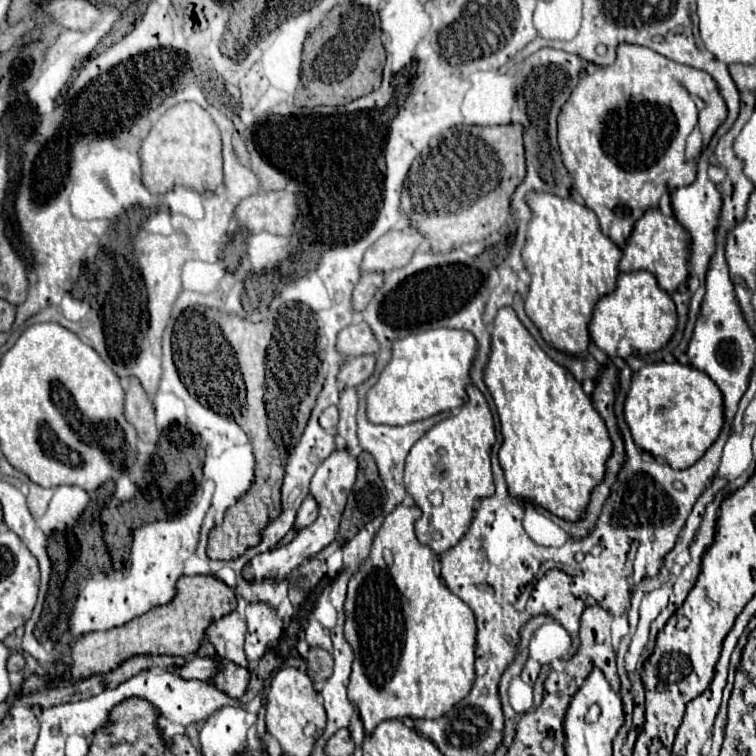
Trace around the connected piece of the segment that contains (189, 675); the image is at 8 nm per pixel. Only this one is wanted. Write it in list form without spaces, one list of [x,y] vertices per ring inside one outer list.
[[[187,657],[185,665],[171,667],[171,671],[181,675],[183,679],[201,679],[201,681],[207,681],[209,677],[215,675],[217,663],[211,657]]]

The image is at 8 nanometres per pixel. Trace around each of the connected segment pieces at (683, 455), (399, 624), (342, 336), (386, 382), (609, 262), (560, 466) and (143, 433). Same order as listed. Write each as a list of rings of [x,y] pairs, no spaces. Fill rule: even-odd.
[[[647,363],[631,375],[623,415],[639,449],[663,459],[673,469],[687,469],[719,437],[719,429],[723,429],[723,397],[719,397],[715,383],[691,365]]]
[[[399,503],[375,533],[369,557],[349,579],[345,639],[355,653],[349,697],[367,733],[385,719],[441,717],[471,691],[471,681],[475,679],[475,615],[435,575],[435,553],[415,537],[415,521],[419,517],[421,509],[415,503]]]
[[[367,323],[349,325],[337,335],[337,351],[345,357],[357,357],[357,355],[373,355],[379,351],[379,345],[367,329]]]
[[[429,329],[393,341],[391,361],[367,391],[367,419],[375,425],[407,425],[441,411],[459,409],[467,401],[465,387],[477,341],[459,329]]]
[[[529,191],[525,199],[531,211],[525,247],[521,251],[531,275],[525,313],[549,345],[569,355],[587,355],[591,343],[587,333],[591,301],[615,285],[615,277],[619,275],[619,247],[601,233],[595,213],[573,197]]]
[[[501,307],[491,329],[491,353],[483,381],[493,397],[501,421],[503,443],[499,463],[509,493],[529,499],[547,511],[575,521],[587,505],[587,493],[603,477],[611,439],[593,401],[571,371],[555,363],[523,327],[513,307]]]
[[[129,377],[125,385],[125,419],[137,429],[141,441],[157,441],[153,405],[135,377]]]

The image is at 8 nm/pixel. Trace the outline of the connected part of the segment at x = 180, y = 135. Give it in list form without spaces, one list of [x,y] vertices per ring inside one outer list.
[[[183,101],[167,109],[161,119],[151,127],[141,145],[143,185],[153,195],[163,195],[173,185],[183,185],[195,191],[213,191],[223,185],[221,161],[221,135],[203,103]]]

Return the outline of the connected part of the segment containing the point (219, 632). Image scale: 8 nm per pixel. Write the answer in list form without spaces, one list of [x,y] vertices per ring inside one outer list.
[[[231,611],[229,615],[225,615],[219,621],[213,621],[207,629],[205,629],[205,637],[207,641],[215,647],[215,653],[223,659],[229,659],[237,665],[247,667],[247,657],[243,653],[243,639],[245,639],[245,631],[247,625],[245,621],[239,617],[237,611]]]

